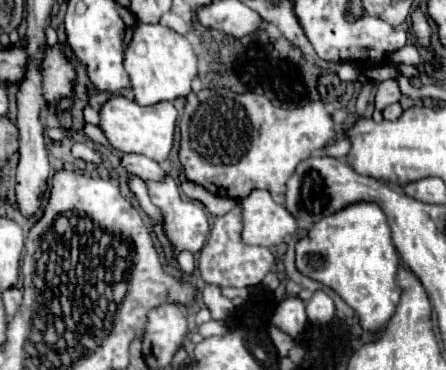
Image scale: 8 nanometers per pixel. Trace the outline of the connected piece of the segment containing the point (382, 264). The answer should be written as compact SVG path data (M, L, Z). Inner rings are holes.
M360 201L356 205L348 205L348 209L340 209L340 213L332 213L322 217L312 225L308 235L296 243L296 269L322 285L334 289L360 317L360 323L366 331L380 331L394 315L396 305L400 301L400 287L396 285L396 271L400 259L396 247L390 237L390 225L378 205L370 201Z

